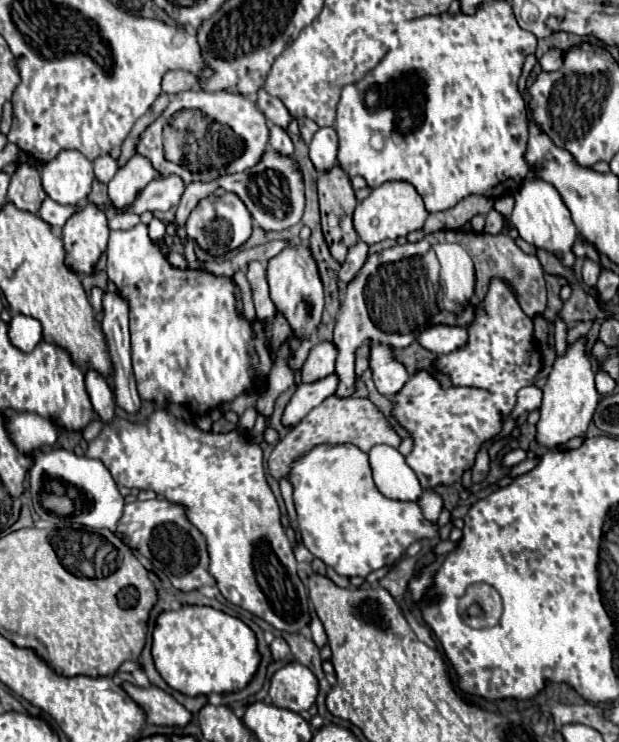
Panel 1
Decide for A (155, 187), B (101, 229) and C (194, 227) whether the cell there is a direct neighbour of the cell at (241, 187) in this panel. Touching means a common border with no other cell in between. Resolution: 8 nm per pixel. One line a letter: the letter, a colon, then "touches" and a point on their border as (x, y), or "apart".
A: touches (180, 198)
B: apart
C: touches (238, 198)

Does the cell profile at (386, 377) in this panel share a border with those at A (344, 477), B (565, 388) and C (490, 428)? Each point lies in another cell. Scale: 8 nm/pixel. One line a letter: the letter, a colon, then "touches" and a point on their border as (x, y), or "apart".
A: apart
B: apart
C: touches (402, 388)

